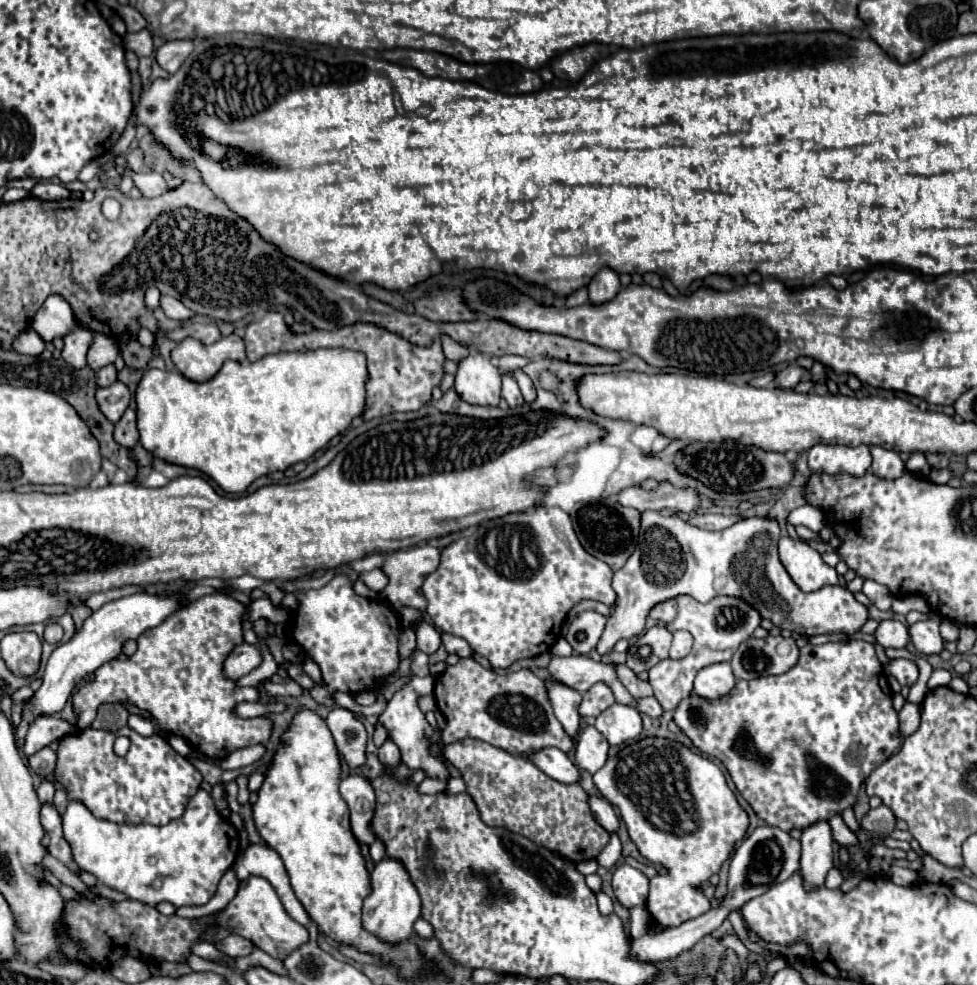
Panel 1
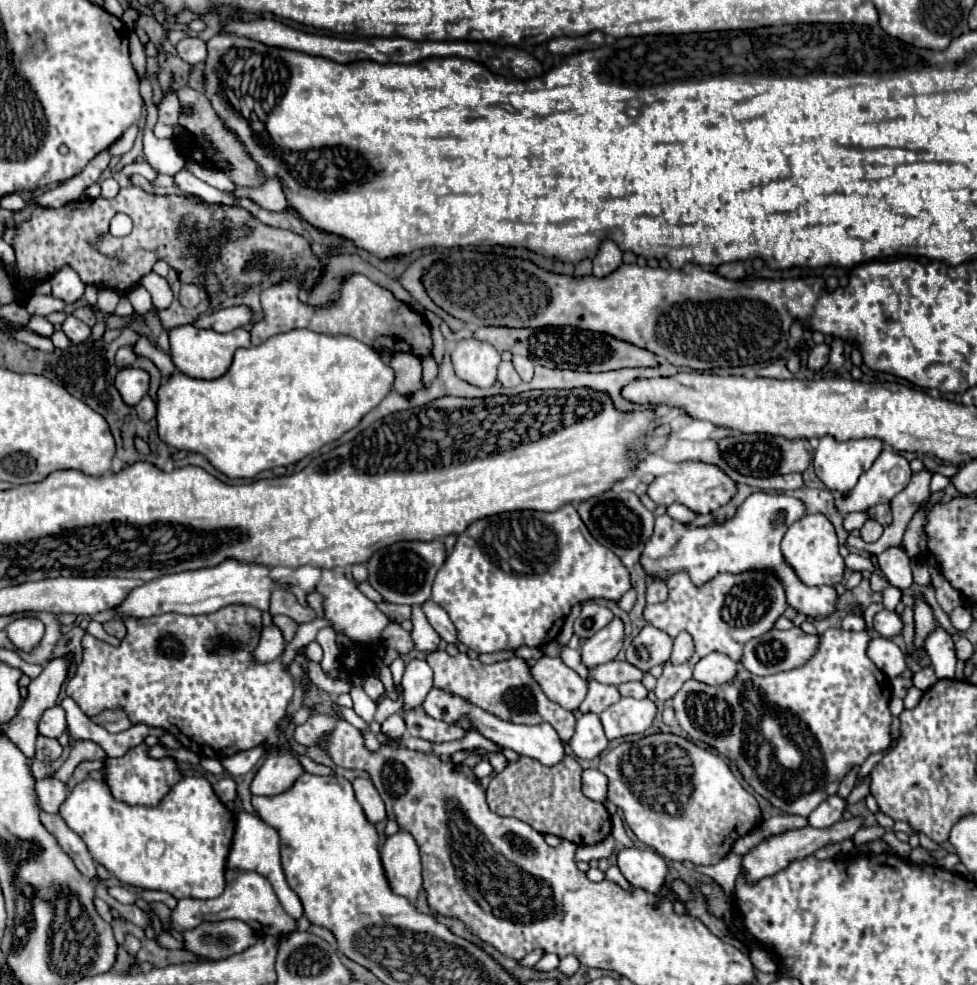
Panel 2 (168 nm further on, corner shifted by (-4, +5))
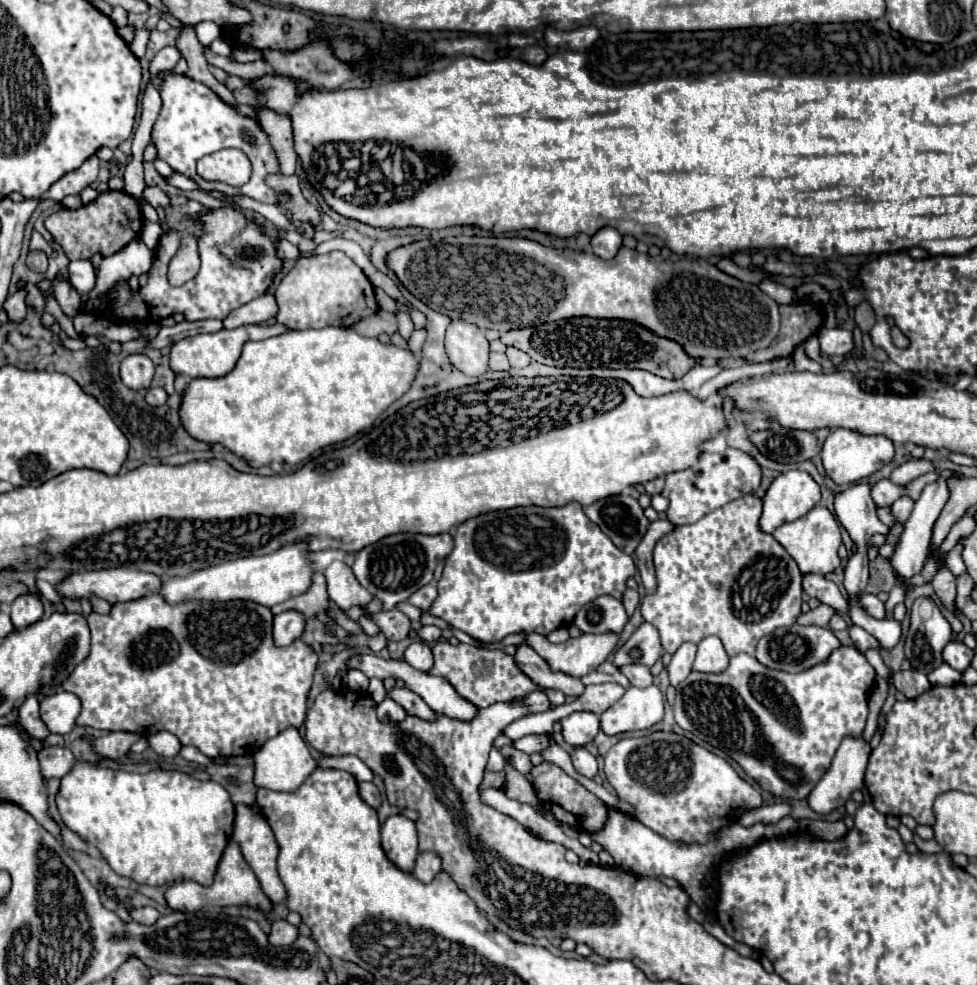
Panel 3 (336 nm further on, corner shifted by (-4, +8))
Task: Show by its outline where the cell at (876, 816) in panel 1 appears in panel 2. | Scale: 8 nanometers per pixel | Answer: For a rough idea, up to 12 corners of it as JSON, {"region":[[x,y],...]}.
{"region":[[863,818],[765,838],[741,864],[749,882],[853,838]]}

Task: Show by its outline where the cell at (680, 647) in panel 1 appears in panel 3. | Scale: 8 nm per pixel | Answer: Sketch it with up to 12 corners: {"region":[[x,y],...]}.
{"region":[[681,643],[669,663],[671,685],[677,687],[695,661],[697,645]]}

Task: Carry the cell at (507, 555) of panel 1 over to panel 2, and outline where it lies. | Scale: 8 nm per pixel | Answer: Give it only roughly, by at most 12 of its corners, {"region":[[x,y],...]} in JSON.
{"region":[[577,510],[473,522],[433,600],[475,652],[545,646],[629,570]]}

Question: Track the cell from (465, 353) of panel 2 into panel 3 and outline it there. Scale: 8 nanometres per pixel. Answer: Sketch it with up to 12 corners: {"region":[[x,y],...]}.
{"region":[[471,323],[447,327],[449,361],[465,375],[489,369],[489,341]]}

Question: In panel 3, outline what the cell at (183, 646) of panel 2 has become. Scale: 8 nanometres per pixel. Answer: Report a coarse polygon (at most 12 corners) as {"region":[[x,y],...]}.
{"region":[[253,601],[91,613],[79,727],[253,755],[317,653]]}

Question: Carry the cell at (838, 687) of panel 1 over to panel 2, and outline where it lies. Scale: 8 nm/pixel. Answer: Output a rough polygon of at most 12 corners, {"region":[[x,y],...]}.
{"region":[[865,630],[807,666],[691,678],[677,722],[785,814],[891,742]]}

